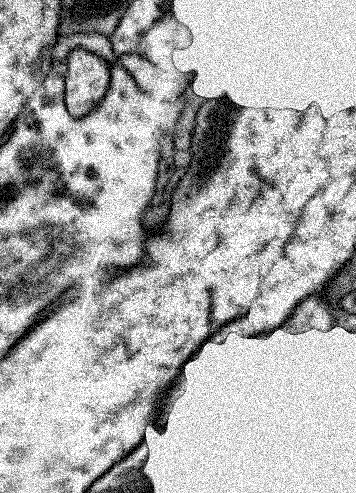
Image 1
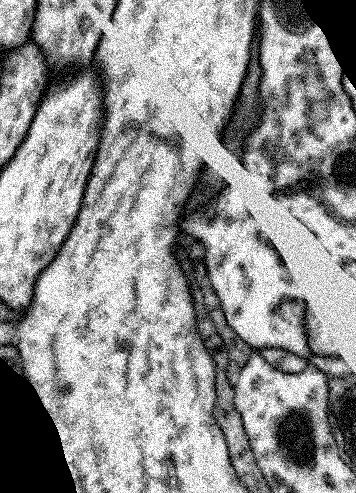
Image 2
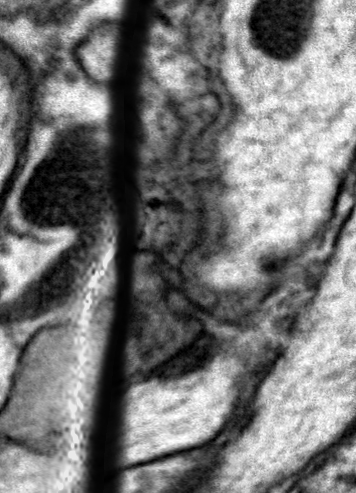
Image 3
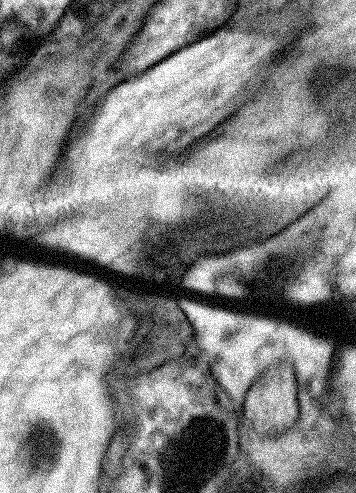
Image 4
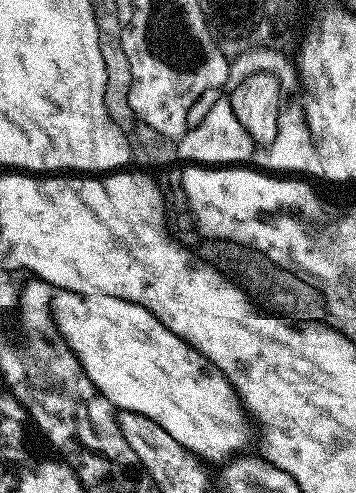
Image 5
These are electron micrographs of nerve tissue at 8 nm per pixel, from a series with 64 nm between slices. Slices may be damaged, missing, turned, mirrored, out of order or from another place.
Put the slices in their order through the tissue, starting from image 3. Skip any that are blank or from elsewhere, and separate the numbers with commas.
3, 4, 5, 2, 1

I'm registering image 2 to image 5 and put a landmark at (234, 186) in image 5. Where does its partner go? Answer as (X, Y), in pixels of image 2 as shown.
(243, 253)

